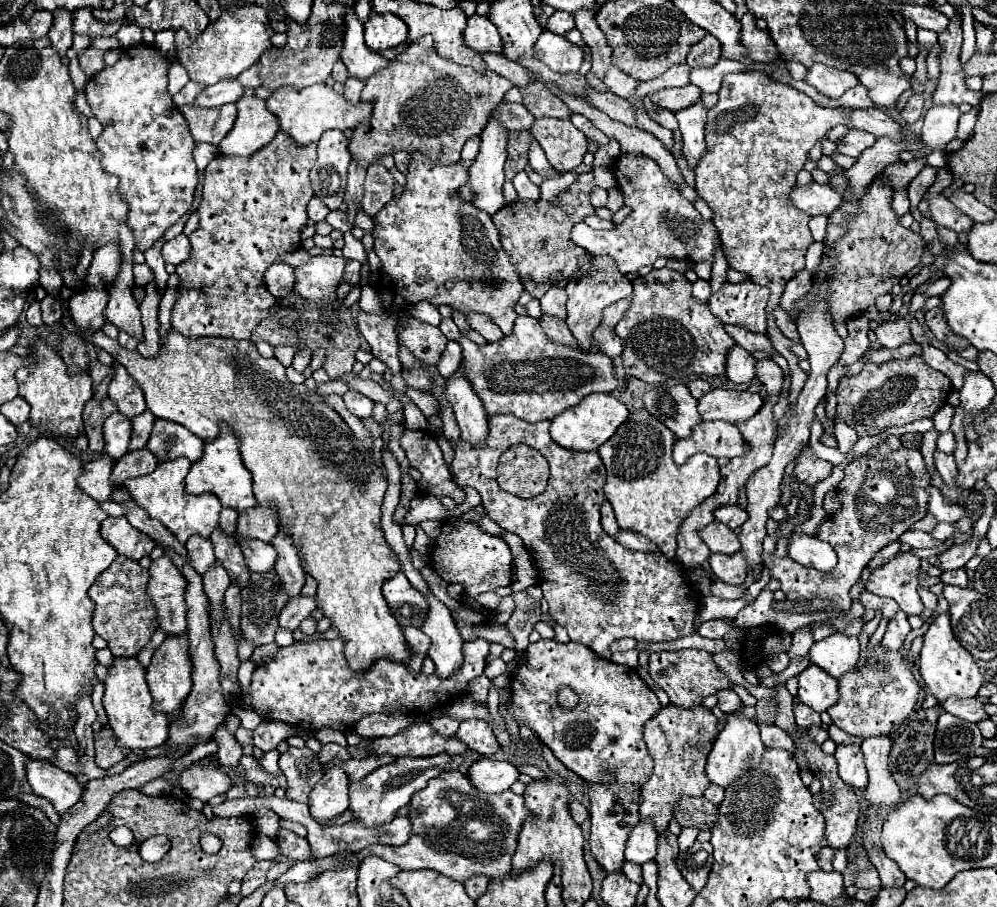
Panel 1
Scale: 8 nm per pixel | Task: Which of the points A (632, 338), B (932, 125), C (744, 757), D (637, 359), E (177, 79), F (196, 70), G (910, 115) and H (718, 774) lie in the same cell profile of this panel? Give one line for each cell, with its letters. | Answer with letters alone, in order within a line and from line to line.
A D
B
C H
E
F
G

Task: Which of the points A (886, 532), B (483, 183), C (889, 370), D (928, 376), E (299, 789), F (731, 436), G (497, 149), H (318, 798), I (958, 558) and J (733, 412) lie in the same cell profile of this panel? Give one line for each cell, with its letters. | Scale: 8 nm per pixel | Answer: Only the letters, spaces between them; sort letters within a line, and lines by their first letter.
A
B G
C D
E
F
H
I
J

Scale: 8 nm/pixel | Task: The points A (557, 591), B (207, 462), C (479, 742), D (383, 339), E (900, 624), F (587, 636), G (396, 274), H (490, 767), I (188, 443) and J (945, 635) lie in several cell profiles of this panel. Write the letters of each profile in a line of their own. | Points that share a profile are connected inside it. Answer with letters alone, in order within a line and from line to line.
A F
B
C
D G
E
H
I
J

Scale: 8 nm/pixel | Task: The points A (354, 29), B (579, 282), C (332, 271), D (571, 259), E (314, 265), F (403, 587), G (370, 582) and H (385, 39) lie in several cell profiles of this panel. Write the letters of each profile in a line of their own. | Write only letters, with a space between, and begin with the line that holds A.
A
B
C E
D
F
G
H

